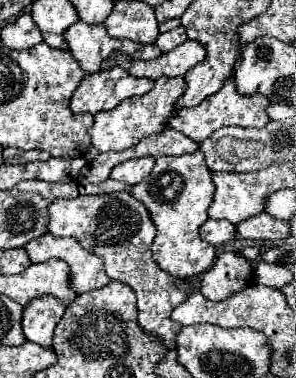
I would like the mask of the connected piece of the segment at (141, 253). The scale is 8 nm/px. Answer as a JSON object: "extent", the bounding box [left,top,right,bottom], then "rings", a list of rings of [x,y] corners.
{"extent":[48,192,188,350],"rings":[[[112,192],[98,196],[76,196],[72,200],[54,200],[48,208],[48,232],[54,236],[72,236],[82,248],[104,258],[104,270],[110,280],[118,280],[130,286],[138,296],[138,324],[140,328],[162,342],[168,350],[176,348],[178,324],[172,322],[170,314],[176,306],[186,302],[188,294],[182,292],[178,280],[158,268],[152,258],[152,240],[156,236],[150,212],[128,192]]]}

